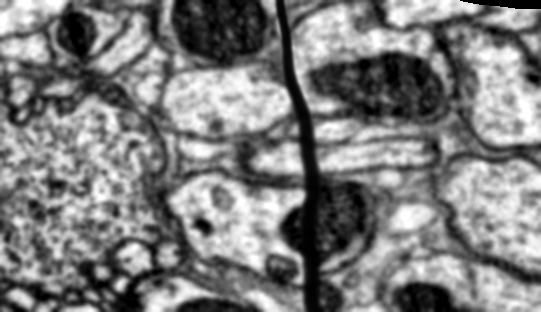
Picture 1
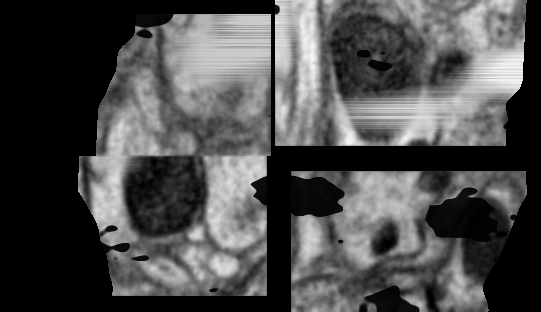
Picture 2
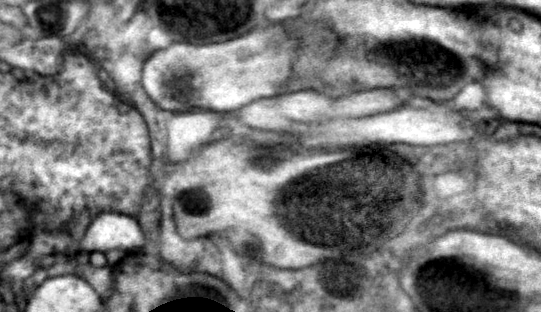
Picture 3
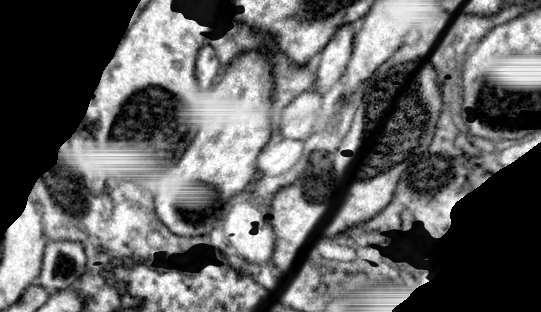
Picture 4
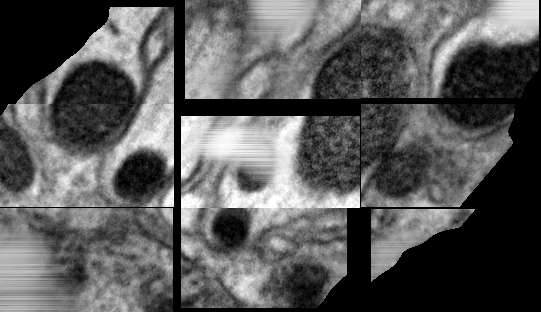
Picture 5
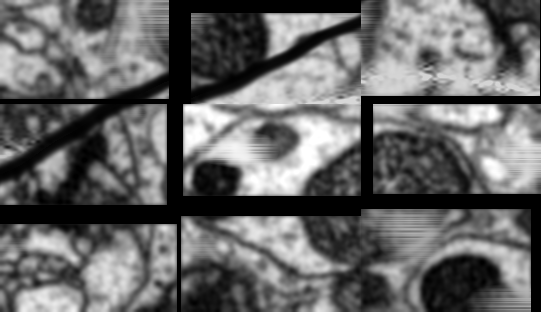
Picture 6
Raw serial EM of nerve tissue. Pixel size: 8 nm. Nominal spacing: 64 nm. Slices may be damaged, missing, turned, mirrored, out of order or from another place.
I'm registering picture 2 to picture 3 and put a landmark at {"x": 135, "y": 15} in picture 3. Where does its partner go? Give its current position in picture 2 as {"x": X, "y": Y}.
{"x": 171, "y": 254}

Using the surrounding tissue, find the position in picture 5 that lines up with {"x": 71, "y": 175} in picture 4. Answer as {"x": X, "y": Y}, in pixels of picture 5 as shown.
{"x": 13, "y": 144}

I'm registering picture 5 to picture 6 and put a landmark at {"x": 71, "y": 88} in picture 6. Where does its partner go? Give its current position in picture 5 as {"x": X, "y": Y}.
{"x": 52, "y": 237}

